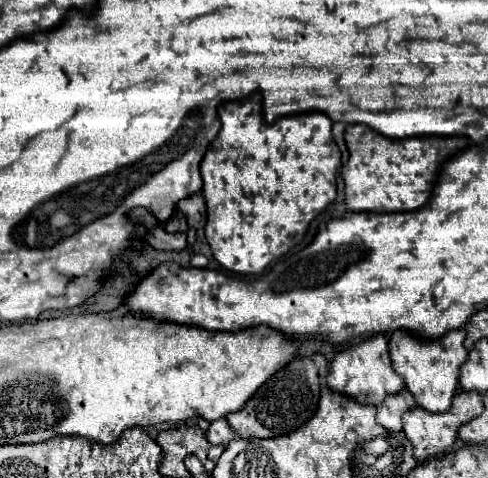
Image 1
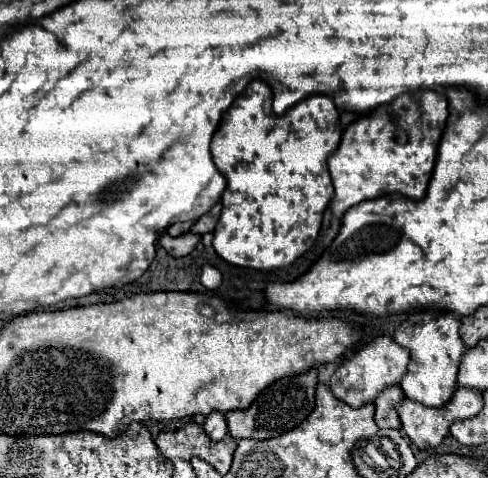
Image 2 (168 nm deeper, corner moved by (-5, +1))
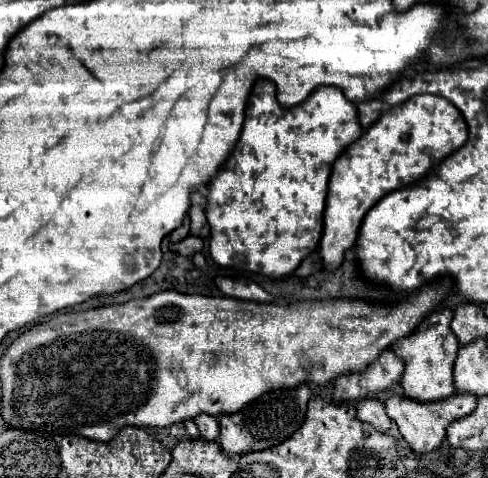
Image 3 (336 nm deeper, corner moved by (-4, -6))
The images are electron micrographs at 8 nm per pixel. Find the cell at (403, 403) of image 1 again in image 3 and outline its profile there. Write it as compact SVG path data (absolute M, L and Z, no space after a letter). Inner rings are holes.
M365 398L365 400L359 400L355 408L357 408L357 416L359 416L361 422L371 424L371 426L373 426L375 430L379 430L379 432L387 432L387 430L389 430L391 420L389 420L389 416L385 414L385 408L383 408L383 404L381 404L379 400L369 400L369 398Z

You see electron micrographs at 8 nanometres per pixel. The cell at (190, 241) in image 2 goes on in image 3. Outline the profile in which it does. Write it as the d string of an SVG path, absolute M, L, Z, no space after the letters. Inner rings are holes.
M187 236L185 240L173 244L173 250L181 256L189 257L193 256L195 252L199 252L203 248L203 240L197 238L197 236Z

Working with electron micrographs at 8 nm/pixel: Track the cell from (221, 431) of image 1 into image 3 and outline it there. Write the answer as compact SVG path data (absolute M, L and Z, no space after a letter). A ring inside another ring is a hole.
M199 414L199 416L193 418L193 422L197 424L201 438L205 438L205 440L217 440L217 418L207 416L207 414Z

